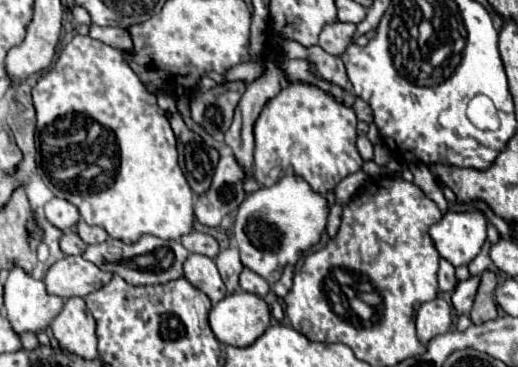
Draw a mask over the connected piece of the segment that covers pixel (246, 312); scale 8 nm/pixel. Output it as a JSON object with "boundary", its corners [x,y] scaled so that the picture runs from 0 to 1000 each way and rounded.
{"boundary":[[[486,798],[436,804],[405,847],[405,891],[429,940],[479,946],[521,886],[517,831]]]}

